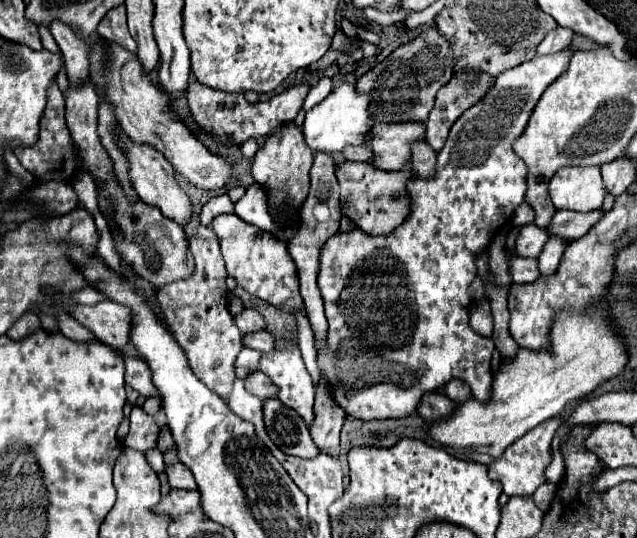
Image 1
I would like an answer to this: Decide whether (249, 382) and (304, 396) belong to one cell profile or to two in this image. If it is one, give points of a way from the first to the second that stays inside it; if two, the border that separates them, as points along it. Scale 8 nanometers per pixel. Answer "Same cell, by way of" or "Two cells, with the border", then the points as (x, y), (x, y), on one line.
Two cells, with the border (259, 370), (270, 377), (272, 383), (278, 388), (277, 398)

